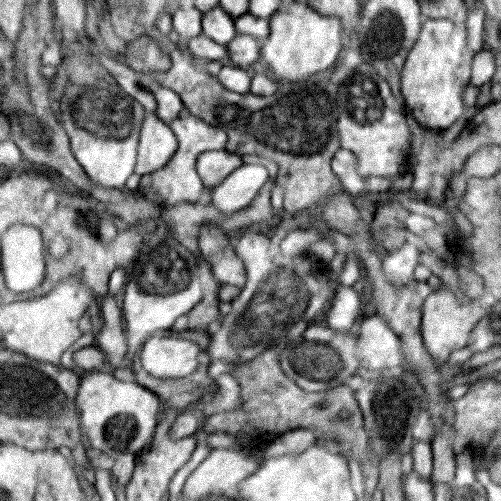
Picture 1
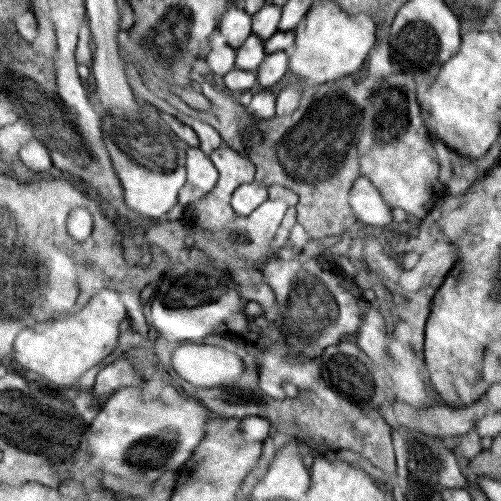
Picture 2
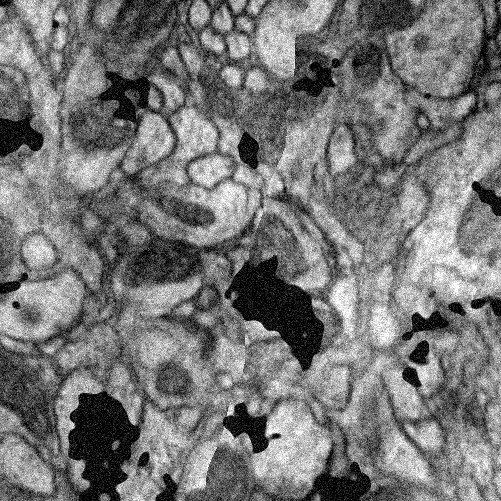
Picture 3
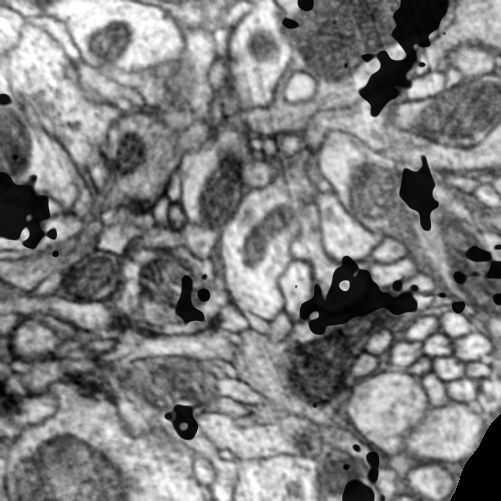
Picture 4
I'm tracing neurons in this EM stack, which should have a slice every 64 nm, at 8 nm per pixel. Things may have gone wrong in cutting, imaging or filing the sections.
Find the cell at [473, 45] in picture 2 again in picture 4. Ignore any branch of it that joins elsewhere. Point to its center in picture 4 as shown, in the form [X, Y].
[278, 500]

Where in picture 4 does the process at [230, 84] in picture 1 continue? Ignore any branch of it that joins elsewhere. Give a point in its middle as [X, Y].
[379, 342]

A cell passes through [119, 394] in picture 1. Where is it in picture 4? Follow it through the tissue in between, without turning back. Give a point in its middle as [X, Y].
[113, 33]

